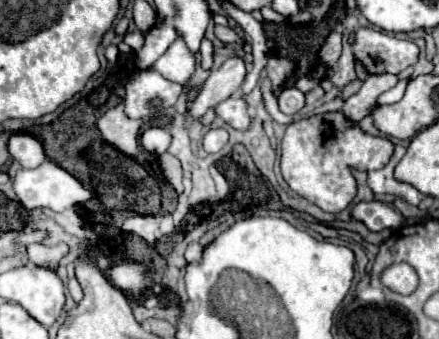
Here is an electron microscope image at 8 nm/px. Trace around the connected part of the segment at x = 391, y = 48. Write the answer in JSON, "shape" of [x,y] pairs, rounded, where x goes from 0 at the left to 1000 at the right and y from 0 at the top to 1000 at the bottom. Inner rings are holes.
{"shape":[[[822,83],[806,109],[806,168],[838,215],[897,215],[952,180],[952,139],[943,121],[902,115],[861,83]]]}

